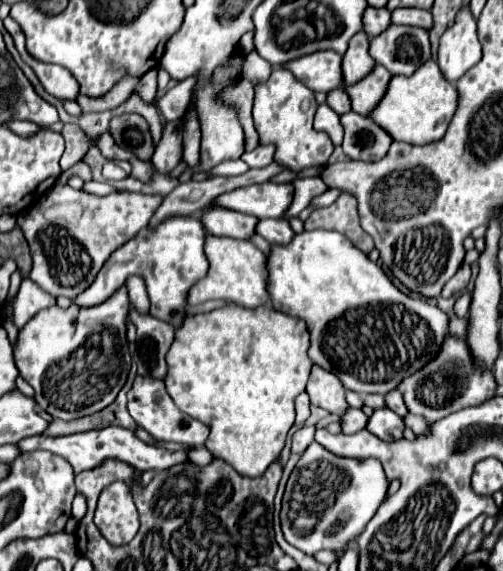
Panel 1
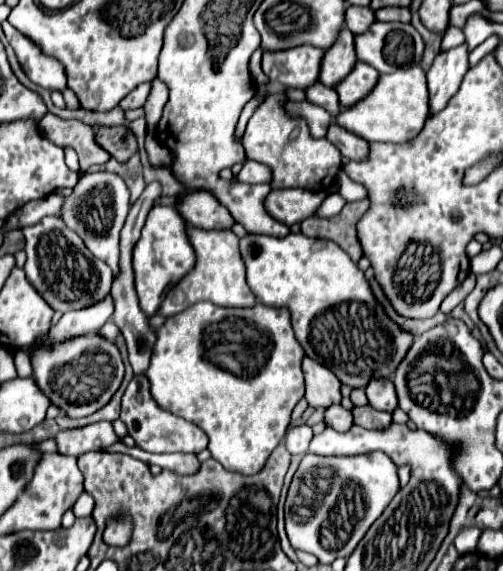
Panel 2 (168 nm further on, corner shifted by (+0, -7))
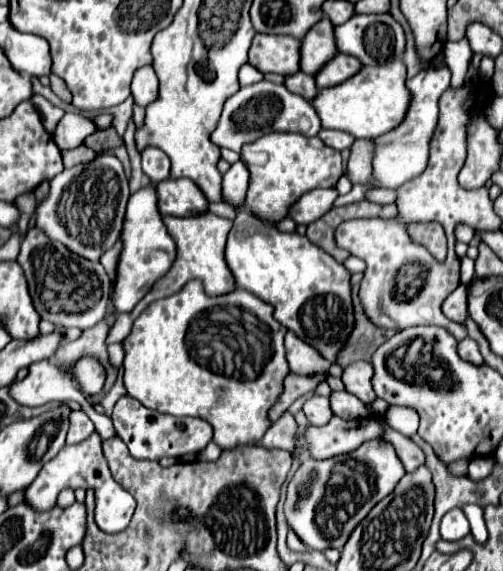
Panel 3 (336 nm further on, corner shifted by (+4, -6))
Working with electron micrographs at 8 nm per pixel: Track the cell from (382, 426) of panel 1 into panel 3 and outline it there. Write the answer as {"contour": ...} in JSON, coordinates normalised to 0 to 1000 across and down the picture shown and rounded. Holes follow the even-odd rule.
{"contour":[[[678,683],[678,687],[658,687],[654,694],[658,718],[666,729],[686,732],[686,736],[722,736],[734,732],[734,718],[722,704],[702,697],[702,690]]]}

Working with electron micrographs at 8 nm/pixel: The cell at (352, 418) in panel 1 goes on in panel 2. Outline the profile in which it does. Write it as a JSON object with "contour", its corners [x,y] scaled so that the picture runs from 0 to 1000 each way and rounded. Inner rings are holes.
{"contour":[[[678,709],[654,713],[654,716],[646,720],[646,741],[650,741],[654,748],[662,748],[666,755],[686,758],[686,755],[694,755],[694,751],[702,748],[702,727],[698,727],[698,720],[690,720],[690,716],[678,713]]]}

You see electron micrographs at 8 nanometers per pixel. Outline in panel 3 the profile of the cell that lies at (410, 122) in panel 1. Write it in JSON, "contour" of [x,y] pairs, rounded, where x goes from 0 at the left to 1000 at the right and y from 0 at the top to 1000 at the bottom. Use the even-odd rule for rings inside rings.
{"contour":[[[777,105],[750,116],[722,116],[686,144],[638,154],[618,175],[618,186],[630,193],[642,224],[682,228],[706,242],[746,242],[781,228],[781,221],[793,221],[797,207],[805,207],[805,193],[813,189],[805,133],[809,123],[797,105]]]}

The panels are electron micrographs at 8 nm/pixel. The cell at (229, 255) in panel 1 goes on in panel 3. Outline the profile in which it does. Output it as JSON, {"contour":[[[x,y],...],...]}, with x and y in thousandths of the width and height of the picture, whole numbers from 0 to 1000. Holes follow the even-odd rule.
{"contour":[[[404,371],[404,375],[392,375],[392,378],[372,378],[372,382],[356,382],[356,378],[324,378],[324,392],[332,396],[340,417],[348,420],[352,427],[352,452],[344,459],[344,466],[336,469],[336,476],[328,483],[320,483],[304,504],[292,511],[292,518],[256,546],[256,550],[237,550],[233,553],[233,564],[229,571],[217,578],[213,585],[213,595],[209,602],[225,602],[225,599],[241,599],[268,557],[288,543],[288,536],[296,536],[300,529],[316,525],[316,522],[332,522],[336,515],[348,515],[352,508],[360,508],[360,501],[368,501],[368,494],[384,490],[384,487],[396,487],[408,501],[408,511],[416,518],[431,518],[431,515],[451,515],[455,508],[467,504],[463,497],[463,483],[455,480],[455,469],[447,462],[447,424],[451,424],[451,410],[459,403],[459,385],[455,382],[439,382],[439,378],[427,378],[419,371]]]}

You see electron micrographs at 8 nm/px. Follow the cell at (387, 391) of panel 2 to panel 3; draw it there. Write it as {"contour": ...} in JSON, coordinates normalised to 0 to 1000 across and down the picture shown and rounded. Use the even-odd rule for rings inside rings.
{"contour":[[[710,630],[710,634],[698,634],[686,648],[682,648],[682,673],[686,673],[686,683],[706,690],[718,704],[726,708],[738,708],[746,701],[746,690],[742,690],[742,676],[738,676],[738,658],[742,658],[742,641],[738,634],[722,634],[722,630]]]}

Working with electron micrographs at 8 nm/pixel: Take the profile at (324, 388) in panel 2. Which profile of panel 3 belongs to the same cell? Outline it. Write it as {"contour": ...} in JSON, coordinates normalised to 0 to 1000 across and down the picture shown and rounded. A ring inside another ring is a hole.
{"contour":[[[571,578],[567,588],[567,613],[571,613],[571,634],[579,651],[586,655],[626,655],[654,648],[658,634],[642,627],[622,606],[590,592],[579,578]]]}

